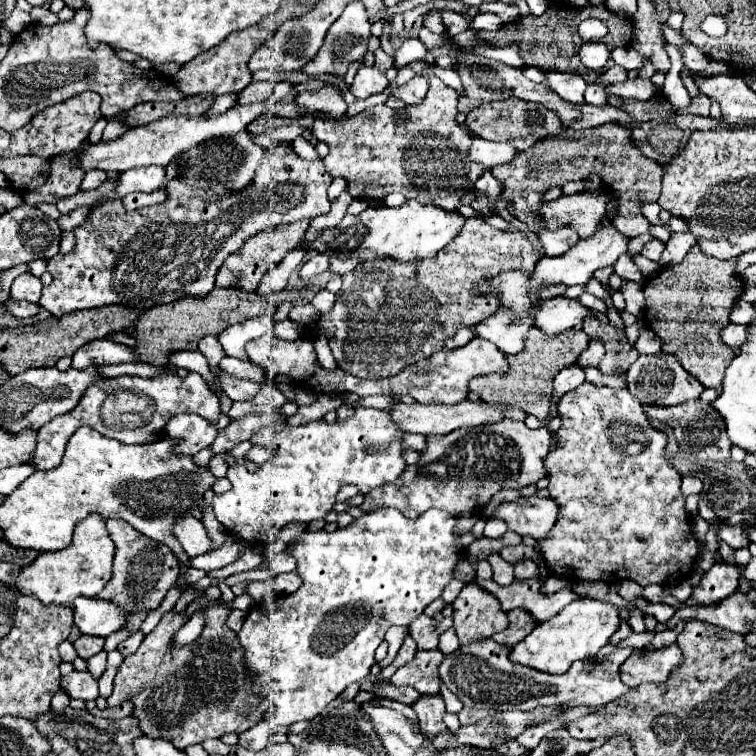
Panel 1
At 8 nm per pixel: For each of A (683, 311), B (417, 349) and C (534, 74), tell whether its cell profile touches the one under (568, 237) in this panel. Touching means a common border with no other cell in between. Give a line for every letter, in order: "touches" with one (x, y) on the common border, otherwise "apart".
A: apart
B: touches (543, 247)
C: apart

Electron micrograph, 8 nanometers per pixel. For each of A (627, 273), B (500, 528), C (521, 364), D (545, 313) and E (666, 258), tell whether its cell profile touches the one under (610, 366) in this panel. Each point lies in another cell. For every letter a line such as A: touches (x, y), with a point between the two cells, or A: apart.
A: apart
B: apart
C: touches (587, 334)
D: touches (588, 315)
E: apart

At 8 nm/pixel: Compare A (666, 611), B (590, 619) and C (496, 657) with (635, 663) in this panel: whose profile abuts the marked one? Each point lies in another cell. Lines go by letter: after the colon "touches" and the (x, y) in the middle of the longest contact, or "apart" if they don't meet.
A: apart
B: apart
C: touches (619, 671)

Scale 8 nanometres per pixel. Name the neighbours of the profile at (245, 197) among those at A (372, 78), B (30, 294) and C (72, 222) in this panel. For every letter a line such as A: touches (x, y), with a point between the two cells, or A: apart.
A: apart
B: touches (41, 294)
C: touches (84, 220)

